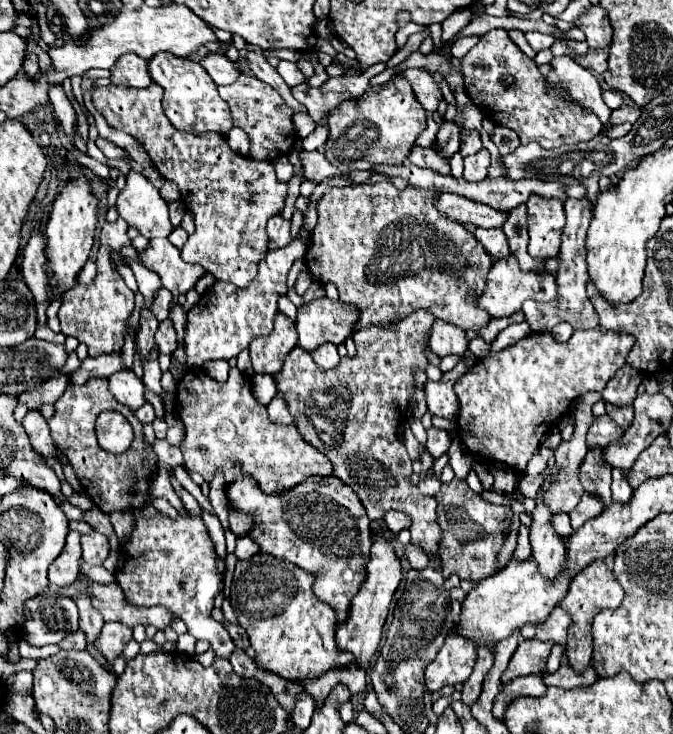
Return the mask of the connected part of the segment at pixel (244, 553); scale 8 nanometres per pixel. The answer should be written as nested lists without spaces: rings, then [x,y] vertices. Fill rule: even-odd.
[[[247,535],[237,539],[237,547],[235,547],[235,557],[237,557],[237,561],[247,561],[247,559],[251,559],[255,553],[259,553],[259,547],[255,547],[255,543],[251,543],[251,539],[247,539]]]

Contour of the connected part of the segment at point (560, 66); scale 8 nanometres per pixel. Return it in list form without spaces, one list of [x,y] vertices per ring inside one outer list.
[[[569,55],[555,57],[551,63],[553,63],[553,73],[547,75],[547,81],[551,85],[557,83],[563,85],[575,101],[583,103],[583,107],[589,107],[589,111],[595,111],[601,123],[607,123],[611,109],[605,105],[601,97],[601,87],[595,75],[585,67],[581,67],[579,63],[575,63],[575,59]]]

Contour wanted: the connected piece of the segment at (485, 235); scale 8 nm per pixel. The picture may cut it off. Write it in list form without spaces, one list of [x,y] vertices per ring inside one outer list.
[[[493,227],[493,229],[477,229],[475,237],[479,239],[479,243],[483,243],[487,253],[491,253],[493,261],[503,259],[503,257],[507,257],[511,253],[503,229],[497,229],[497,227]]]

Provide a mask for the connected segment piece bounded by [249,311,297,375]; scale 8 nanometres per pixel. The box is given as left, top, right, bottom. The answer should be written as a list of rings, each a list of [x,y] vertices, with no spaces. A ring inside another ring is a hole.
[[[281,311],[275,315],[275,327],[267,337],[259,337],[251,341],[251,363],[255,375],[261,373],[275,373],[283,363],[283,355],[295,347],[297,329],[295,323]]]

